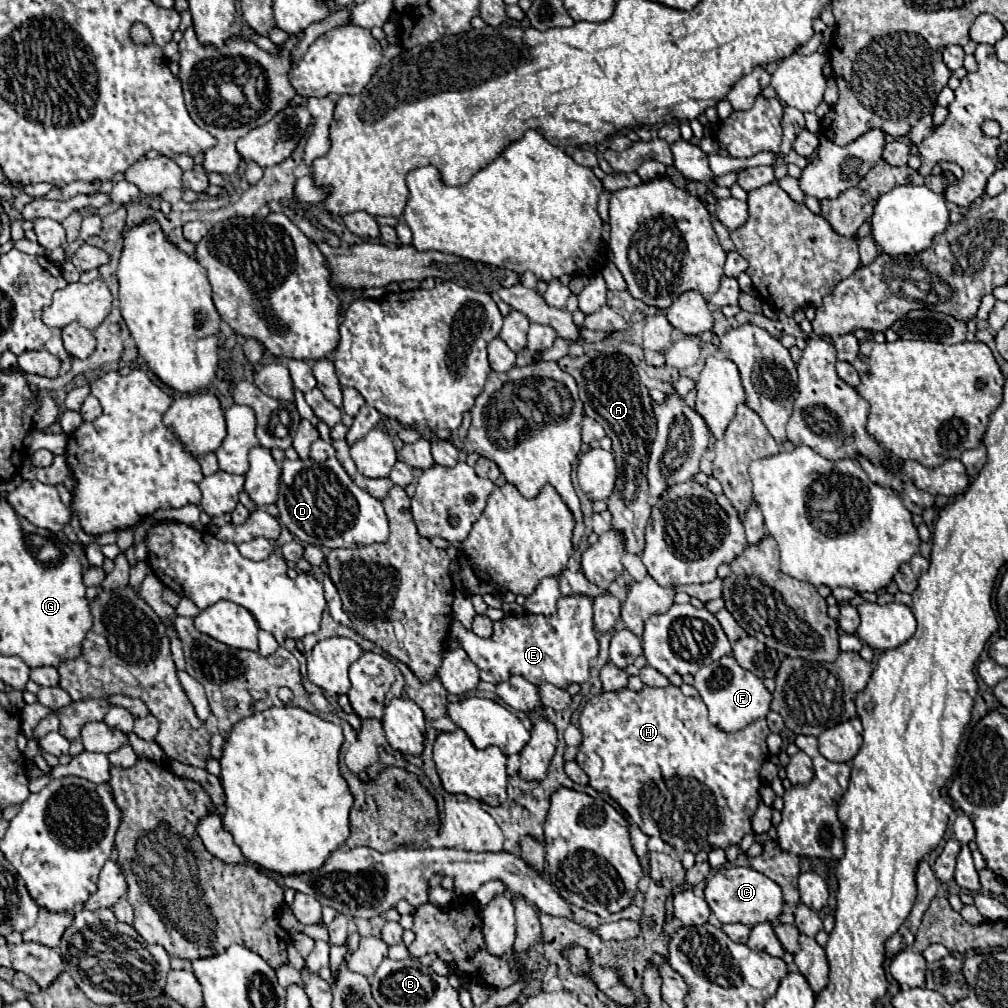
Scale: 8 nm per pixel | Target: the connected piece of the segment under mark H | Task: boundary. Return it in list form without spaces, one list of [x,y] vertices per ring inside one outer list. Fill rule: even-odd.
[[[644,686],[640,692],[634,690],[618,690],[618,692],[602,692],[598,696],[594,696],[582,710],[580,714],[580,730],[582,730],[582,744],[578,748],[578,756],[576,762],[578,766],[590,776],[590,786],[598,792],[606,792],[608,796],[612,796],[632,818],[632,822],[646,834],[646,836],[660,836],[664,842],[668,842],[676,852],[700,852],[700,850],[714,850],[714,848],[722,848],[726,850],[728,846],[740,844],[740,840],[746,834],[754,834],[752,830],[752,816],[760,804],[760,794],[758,788],[762,786],[760,780],[760,766],[768,756],[768,746],[766,746],[766,738],[770,734],[770,728],[766,724],[766,720],[756,720],[752,724],[748,724],[746,728],[738,730],[738,732],[724,732],[720,728],[716,728],[714,724],[710,724],[708,720],[708,710],[706,704],[702,702],[702,698],[686,698],[678,686],[666,686],[666,688],[652,688],[652,686]]]

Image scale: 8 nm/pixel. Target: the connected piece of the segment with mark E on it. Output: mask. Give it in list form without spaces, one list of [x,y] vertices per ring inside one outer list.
[[[562,596],[558,600],[558,612],[552,616],[534,616],[534,614],[518,614],[518,616],[504,616],[500,622],[494,622],[492,638],[480,638],[472,630],[466,630],[458,620],[452,622],[452,636],[460,638],[466,654],[480,670],[480,680],[498,684],[506,682],[510,676],[518,674],[532,684],[540,686],[550,682],[558,688],[568,688],[574,682],[586,682],[590,678],[590,664],[598,656],[598,638],[592,626],[592,598],[588,596]]]

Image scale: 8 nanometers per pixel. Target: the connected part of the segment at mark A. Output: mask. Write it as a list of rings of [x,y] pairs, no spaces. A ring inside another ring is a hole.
[[[598,354],[580,358],[564,356],[558,366],[568,372],[580,388],[580,400],[584,402],[584,414],[600,422],[606,436],[612,440],[612,454],[618,466],[616,488],[610,494],[608,510],[612,514],[612,528],[622,534],[624,548],[630,554],[642,554],[644,550],[644,528],[650,518],[646,466],[652,440],[656,436],[656,418],[652,412],[652,398],[646,386],[640,382],[634,364],[618,354]]]

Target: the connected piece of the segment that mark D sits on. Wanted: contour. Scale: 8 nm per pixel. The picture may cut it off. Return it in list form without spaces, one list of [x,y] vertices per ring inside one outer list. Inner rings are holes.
[[[338,458],[324,462],[284,460],[280,498],[276,502],[282,524],[304,544],[324,548],[356,548],[388,538],[388,520],[382,502],[358,488]]]

